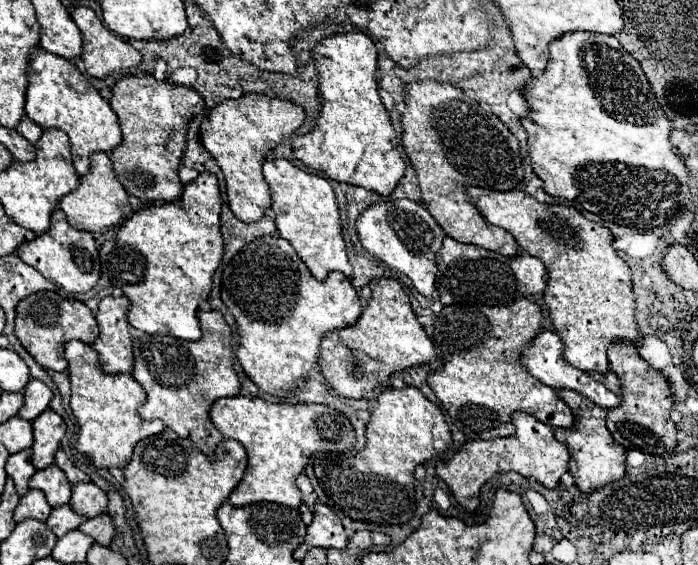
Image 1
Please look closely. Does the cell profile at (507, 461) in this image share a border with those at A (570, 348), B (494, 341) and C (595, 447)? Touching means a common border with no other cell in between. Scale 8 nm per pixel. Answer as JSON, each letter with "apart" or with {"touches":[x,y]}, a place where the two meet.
{"A":"apart","B":{"touches":[512,426]},"C":{"touches":[565,447]}}

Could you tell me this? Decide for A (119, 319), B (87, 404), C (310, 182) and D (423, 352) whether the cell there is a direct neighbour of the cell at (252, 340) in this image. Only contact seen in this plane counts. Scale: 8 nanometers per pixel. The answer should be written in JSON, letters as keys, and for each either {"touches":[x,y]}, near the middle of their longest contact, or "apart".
{"A":"apart","B":"apart","C":{"touches":[305,264]},"D":{"touches":[335,329]}}

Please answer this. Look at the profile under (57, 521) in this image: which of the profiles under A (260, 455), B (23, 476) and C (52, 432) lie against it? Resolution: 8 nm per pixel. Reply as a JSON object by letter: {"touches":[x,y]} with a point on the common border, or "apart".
{"A":"apart","B":"apart","C":"apart"}

